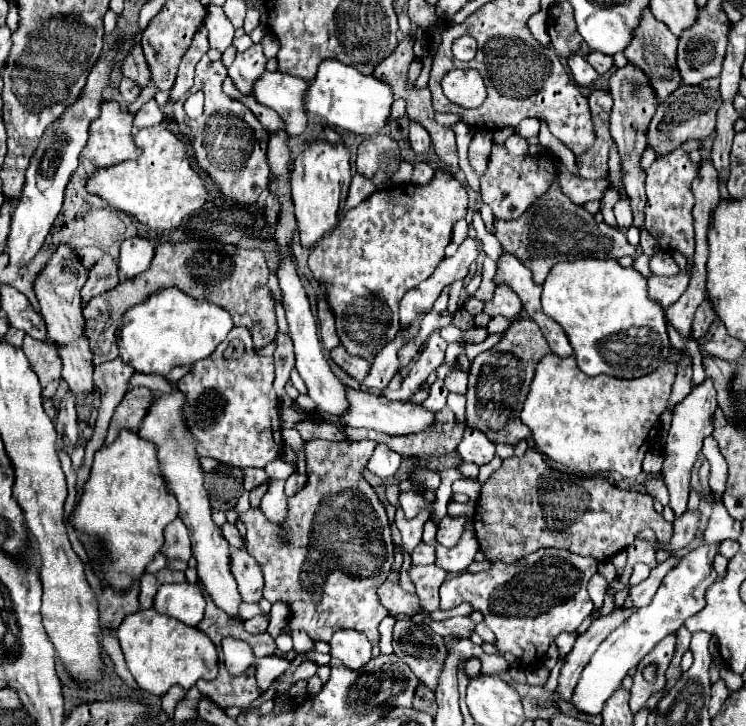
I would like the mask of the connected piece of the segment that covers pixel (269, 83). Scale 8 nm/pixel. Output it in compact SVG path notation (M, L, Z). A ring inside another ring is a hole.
M268 71L254 83L254 99L270 109L274 109L282 119L286 119L286 131L290 137L300 135L306 129L306 109L304 109L304 91L308 83L286 75L282 71Z

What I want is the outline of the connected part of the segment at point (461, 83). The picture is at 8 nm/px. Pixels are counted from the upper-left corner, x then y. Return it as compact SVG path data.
M452 69L442 79L442 91L453 103L464 108L477 108L486 99L482 75L474 69Z

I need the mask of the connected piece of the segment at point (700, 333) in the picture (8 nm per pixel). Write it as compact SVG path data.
M704 301L698 309L696 309L696 315L694 315L694 331L690 331L690 339L698 341L700 337L704 337L704 333L708 331L710 323L714 321L716 313L710 305L710 301Z

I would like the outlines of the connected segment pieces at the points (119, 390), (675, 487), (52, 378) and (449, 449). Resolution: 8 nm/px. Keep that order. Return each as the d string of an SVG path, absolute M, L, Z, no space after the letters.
M120 357L96 367L96 388L101 395L101 404L98 408L94 435L92 435L92 439L86 445L84 467L78 471L78 497L82 493L84 481L88 479L92 457L104 445L112 413L114 413L116 405L122 401L124 393L128 391L128 381L130 381L132 373L134 373L134 369L130 365L126 365L126 363L122 363Z
M704 379L704 383L692 387L690 395L686 395L686 399L682 403L678 403L678 407L674 407L672 427L668 431L668 447L664 447L662 475L666 481L668 493L670 493L670 507L674 509L676 517L680 517L688 507L690 471L698 459L704 437L712 435L712 431L714 431L714 411L716 411L716 391L712 385L712 379Z
M26 335L22 351L26 353L28 361L32 363L32 369L36 371L40 385L42 385L42 397L52 399L58 383L60 383L60 355L58 345L54 341L40 343L38 339Z
M446 405L442 411L436 413L434 417L434 427L426 427L426 431L414 433L414 435L400 435L400 437L390 437L382 435L378 431L370 429L350 429L344 427L344 435L348 441L360 441L360 439L370 439L376 443L386 443L392 451L398 451L402 457L410 459L432 459L426 453L436 453L436 457L444 457L448 453L454 453L460 439L462 431L466 425L456 425L454 413Z

